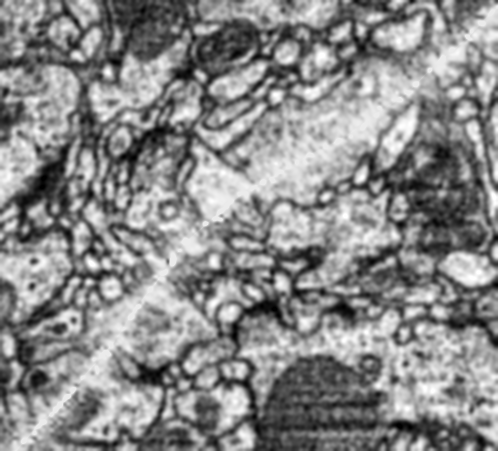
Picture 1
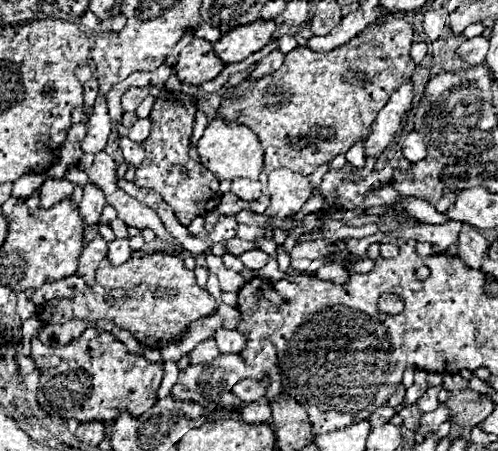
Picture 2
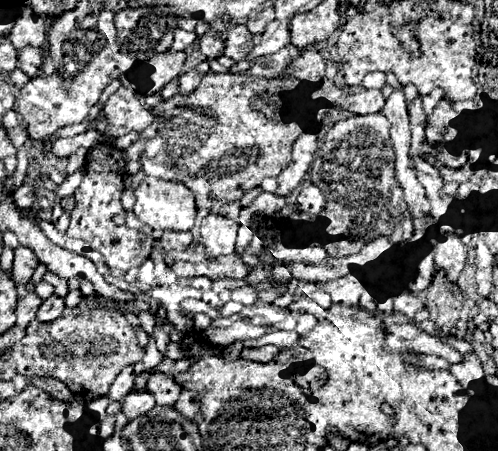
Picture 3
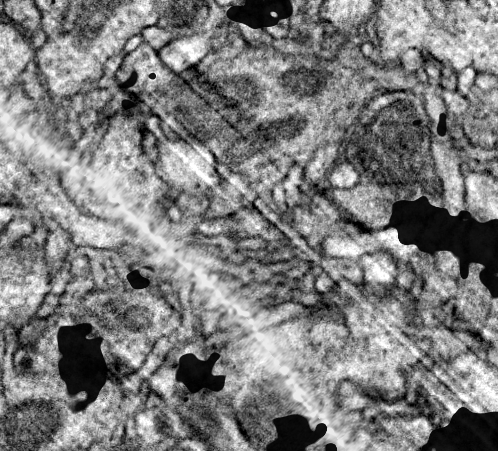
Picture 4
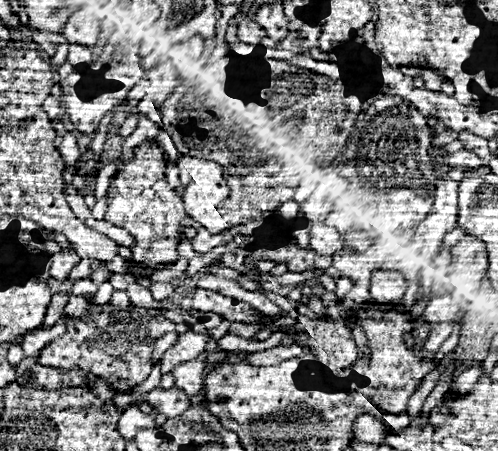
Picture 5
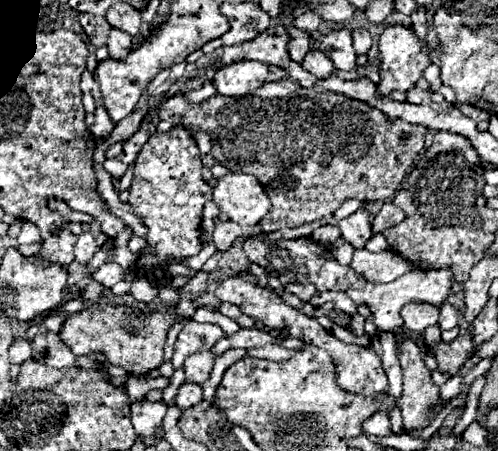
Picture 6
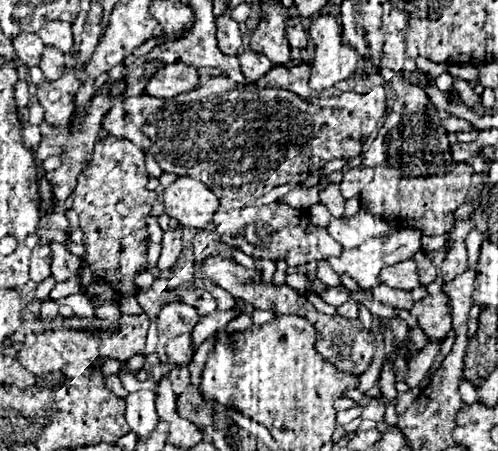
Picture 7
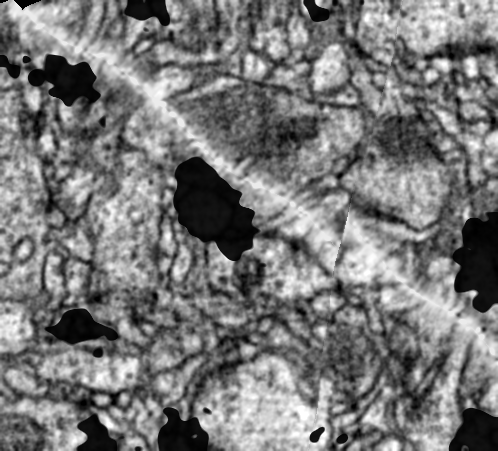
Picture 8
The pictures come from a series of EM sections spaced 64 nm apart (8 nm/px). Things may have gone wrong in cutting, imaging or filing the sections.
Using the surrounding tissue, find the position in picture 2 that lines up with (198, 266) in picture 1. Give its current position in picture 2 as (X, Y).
(199, 236)

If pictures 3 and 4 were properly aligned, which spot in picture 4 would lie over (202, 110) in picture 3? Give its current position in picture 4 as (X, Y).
(237, 85)

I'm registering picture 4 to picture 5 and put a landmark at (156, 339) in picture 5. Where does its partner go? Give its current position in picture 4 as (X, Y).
(153, 325)

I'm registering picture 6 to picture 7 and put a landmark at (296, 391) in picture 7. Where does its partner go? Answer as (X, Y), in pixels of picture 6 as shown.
(305, 424)

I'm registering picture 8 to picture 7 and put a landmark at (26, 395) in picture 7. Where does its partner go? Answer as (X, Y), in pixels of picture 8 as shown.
(39, 402)

